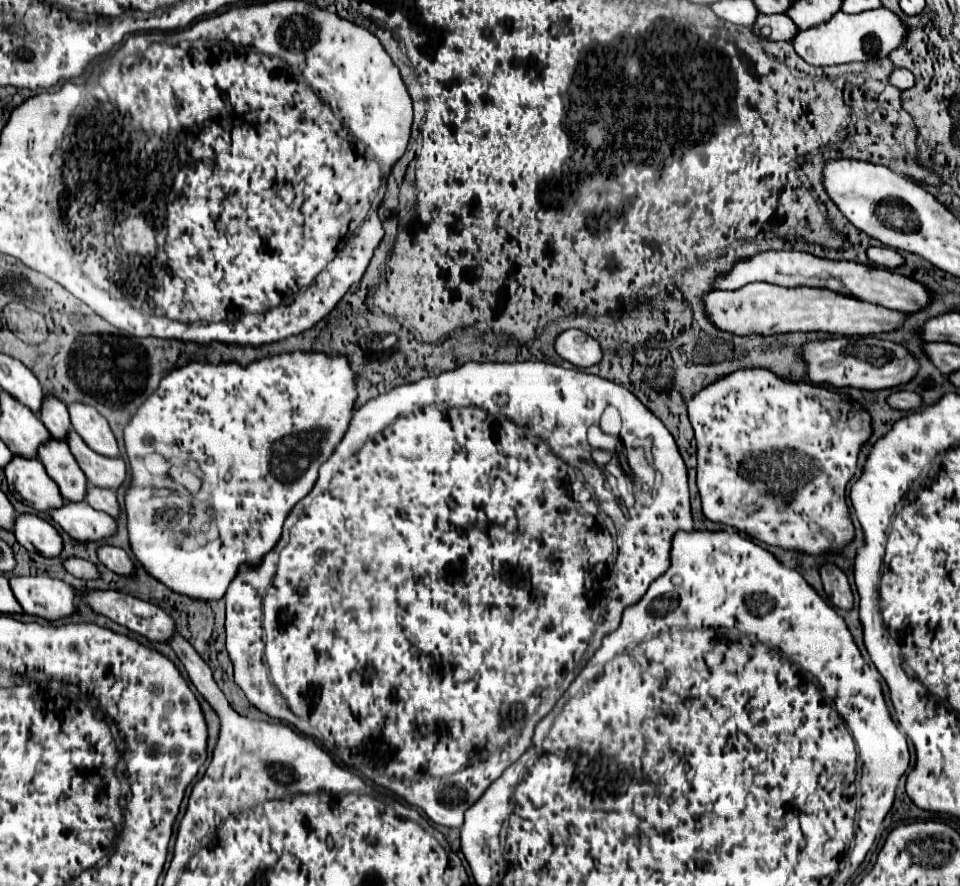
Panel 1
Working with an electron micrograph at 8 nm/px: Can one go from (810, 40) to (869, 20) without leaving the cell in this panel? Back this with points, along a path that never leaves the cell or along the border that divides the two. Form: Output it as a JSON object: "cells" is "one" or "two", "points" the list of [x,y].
{"cells":"one","points":[[840,41]]}

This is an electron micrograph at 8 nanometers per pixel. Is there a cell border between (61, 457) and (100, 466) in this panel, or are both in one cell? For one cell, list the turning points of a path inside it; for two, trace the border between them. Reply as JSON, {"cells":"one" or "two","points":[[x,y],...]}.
{"cells":"two","points":[[67,442],[73,458],[76,458],[89,483]]}

